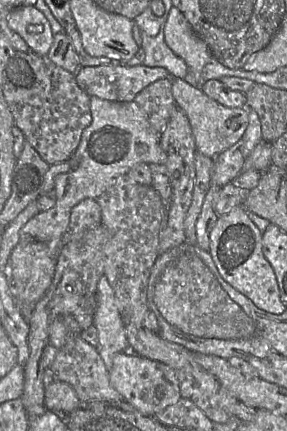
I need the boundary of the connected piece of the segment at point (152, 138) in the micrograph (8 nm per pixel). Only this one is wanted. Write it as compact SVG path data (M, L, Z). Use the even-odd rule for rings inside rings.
M90 96L91 123L84 129L80 142L68 159L71 169L56 176L55 205L39 212L20 230L20 237L32 237L45 243L57 243L60 250L72 208L85 198L96 199L119 176L139 163L165 164L167 156L159 143L159 135L150 125L145 112L137 103L115 102Z

